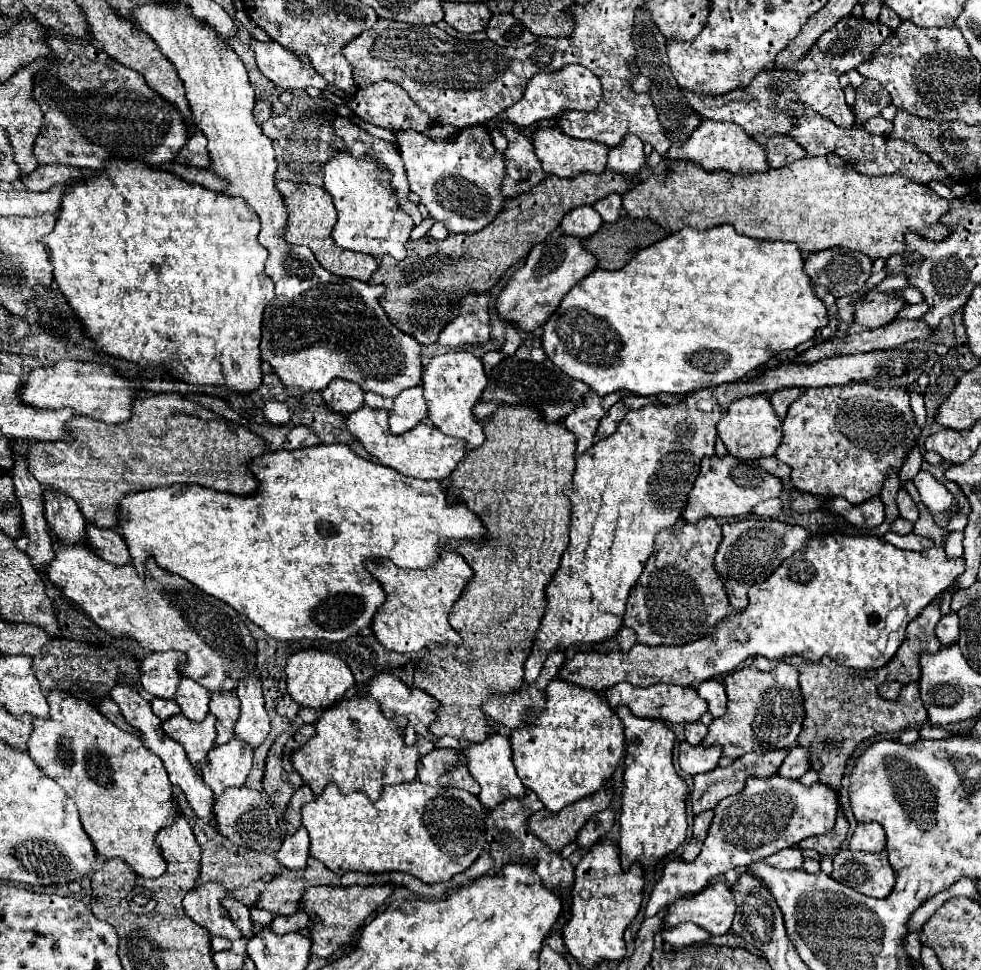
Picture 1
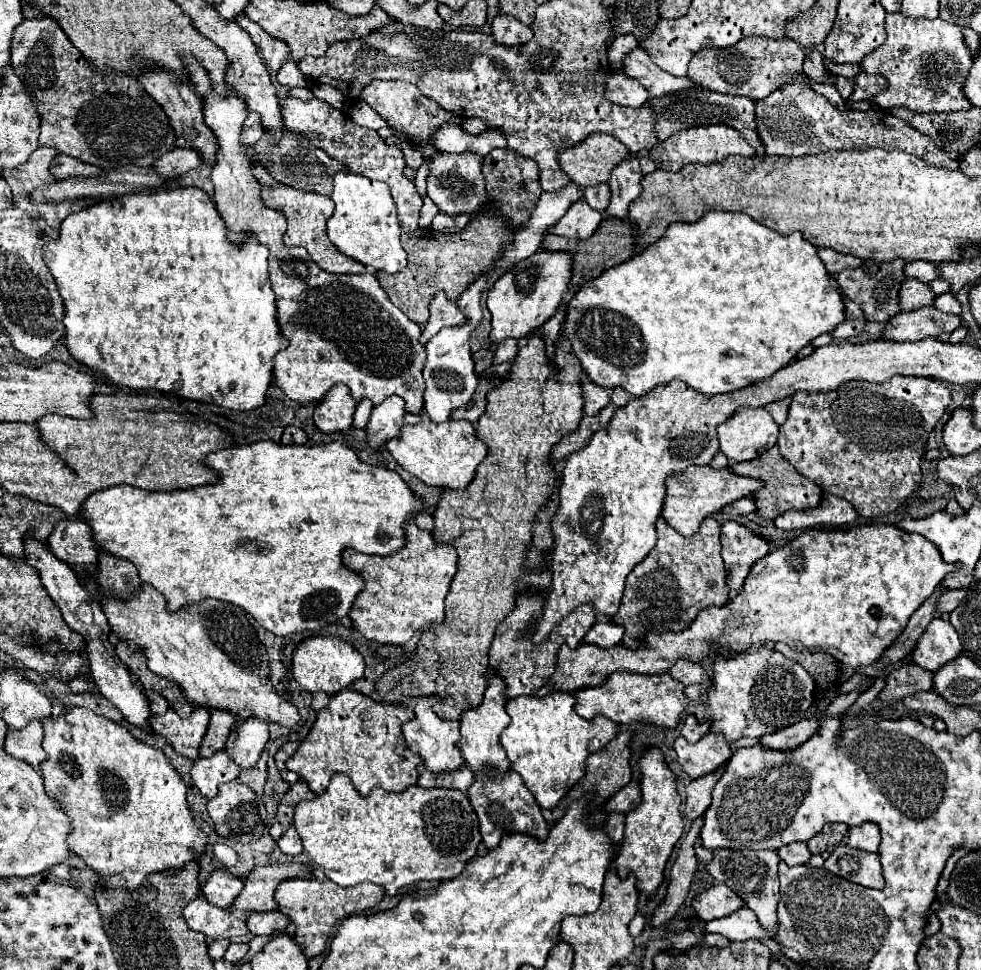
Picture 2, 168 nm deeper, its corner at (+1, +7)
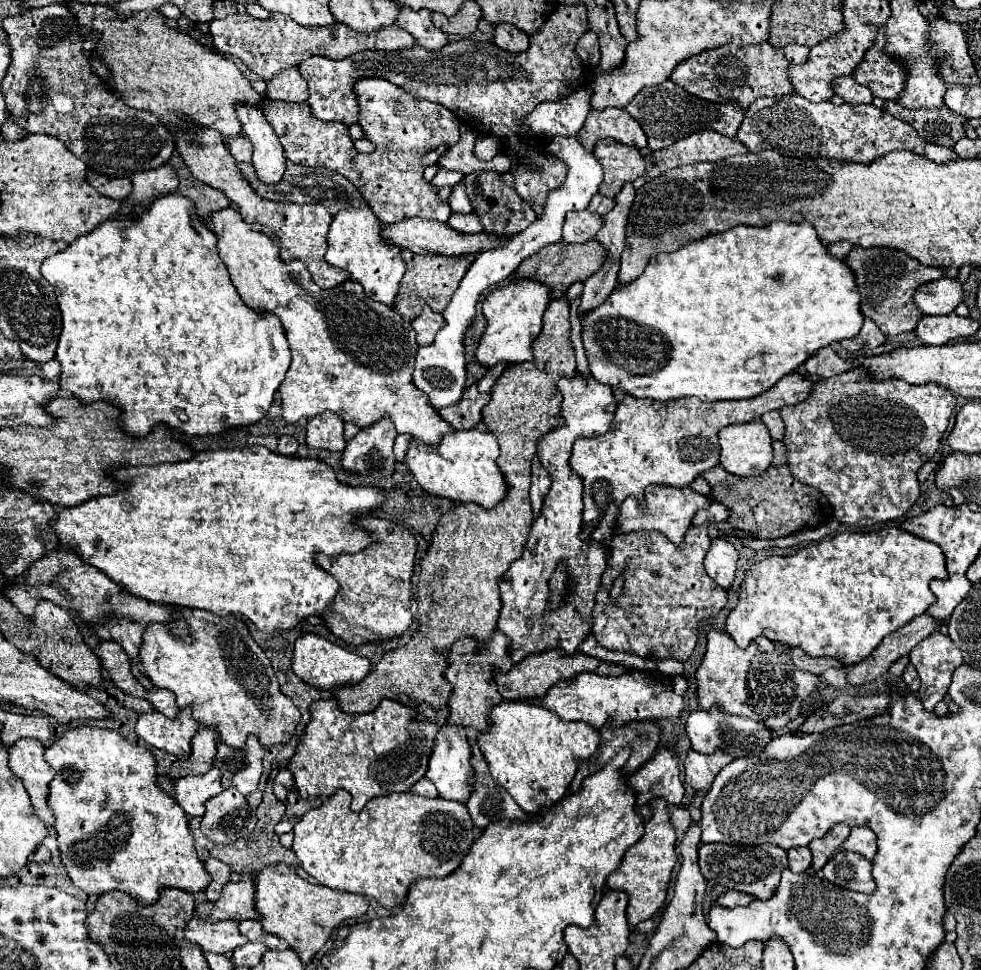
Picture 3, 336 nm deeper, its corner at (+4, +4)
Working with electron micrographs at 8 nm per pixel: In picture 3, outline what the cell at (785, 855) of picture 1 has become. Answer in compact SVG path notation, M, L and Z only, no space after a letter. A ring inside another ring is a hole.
M792 847L788 849L788 869L792 873L804 873L810 867L812 853L808 847Z

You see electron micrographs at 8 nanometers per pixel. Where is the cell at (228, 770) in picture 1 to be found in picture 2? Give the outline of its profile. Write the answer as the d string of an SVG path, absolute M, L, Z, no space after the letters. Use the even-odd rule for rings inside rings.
M221 750L213 754L213 758L199 758L191 768L191 778L205 798L213 798L217 794L219 784L235 780L239 772L241 770L233 766L233 760L229 760L229 756Z

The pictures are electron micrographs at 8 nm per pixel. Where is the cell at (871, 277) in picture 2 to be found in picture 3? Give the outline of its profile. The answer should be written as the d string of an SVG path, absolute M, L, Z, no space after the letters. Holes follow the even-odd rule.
M852 247L852 251L846 255L846 265L854 273L858 291L862 295L862 303L860 303L862 313L870 317L884 335L898 335L904 331L912 331L918 319L922 317L922 313L912 303L912 295L916 287L944 277L942 269L926 267L902 251L882 249L882 247L870 247L870 249Z

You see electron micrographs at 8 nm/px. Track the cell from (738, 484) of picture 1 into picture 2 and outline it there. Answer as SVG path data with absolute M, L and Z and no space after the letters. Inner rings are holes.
M689 466L681 474L673 474L665 480L665 504L661 516L681 534L693 536L699 530L699 524L705 516L717 514L729 502L735 502L743 496L751 496L753 490L761 488L761 482L745 476L733 474L729 468L713 470L709 466Z

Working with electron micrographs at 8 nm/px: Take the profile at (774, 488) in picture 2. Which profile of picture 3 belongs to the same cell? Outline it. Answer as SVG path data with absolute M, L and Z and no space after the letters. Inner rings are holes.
M772 441L774 459L770 467L756 477L738 477L726 473L720 465L704 473L706 481L712 487L716 501L724 503L730 509L730 519L736 529L746 529L760 539L776 539L790 535L800 529L812 529L832 519L832 507L828 499L814 487L796 481L786 463L786 447L782 441Z

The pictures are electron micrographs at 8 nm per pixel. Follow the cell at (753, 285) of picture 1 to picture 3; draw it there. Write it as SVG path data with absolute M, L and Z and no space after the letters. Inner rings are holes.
M770 223L768 227L748 227L738 225L726 229L722 233L710 233L708 237L700 237L692 243L686 243L682 249L674 253L658 253L650 257L642 275L626 285L616 287L610 297L592 309L592 313L582 315L582 343L588 355L592 377L598 383L610 385L612 389L620 389L632 397L650 397L656 401L680 399L680 397L698 397L700 401L724 401L724 399L750 399L764 391L768 391L776 381L780 381L786 373L794 371L802 365L810 355L814 355L820 347L830 345L832 341L842 341L858 335L862 327L860 313L860 293L852 271L844 261L836 261L828 255L826 247L818 241L816 231L810 223Z

